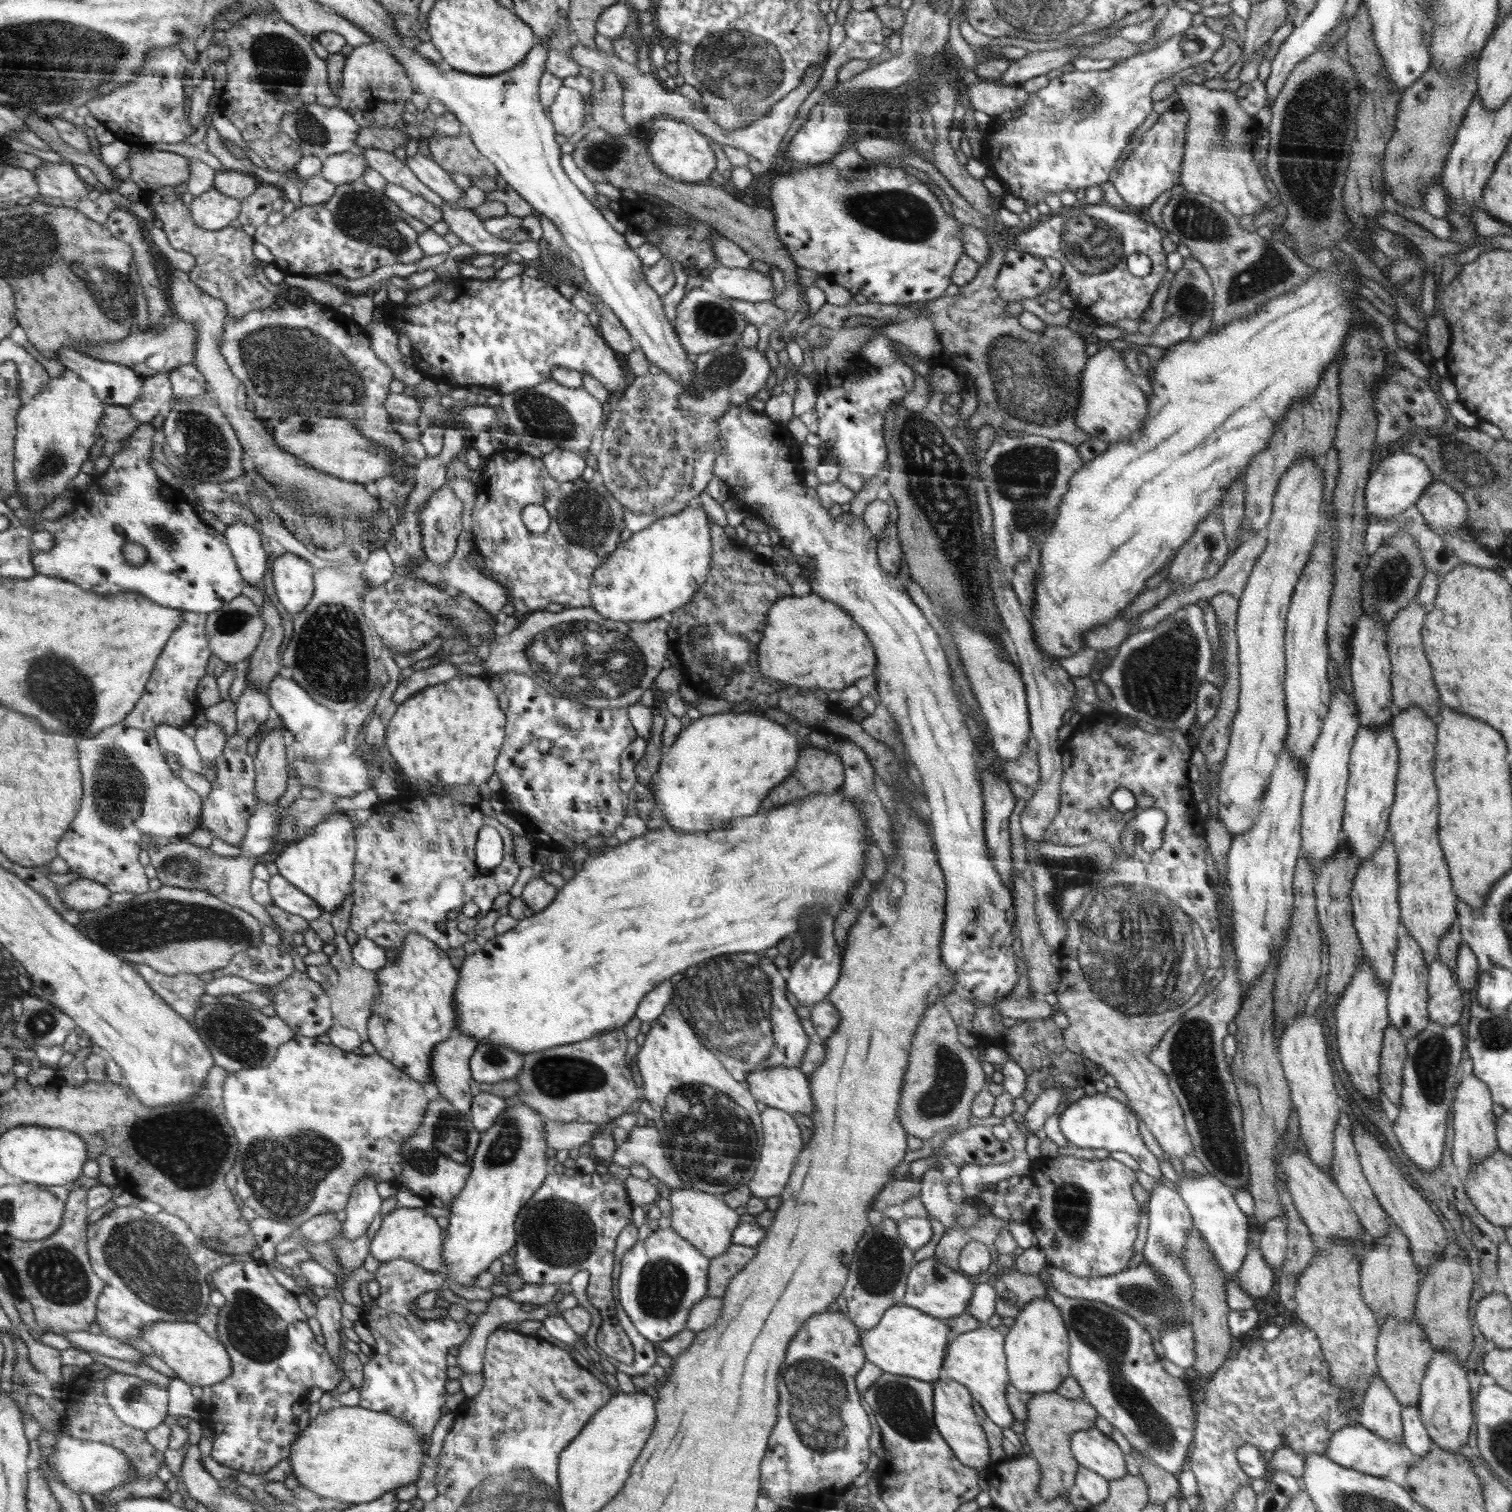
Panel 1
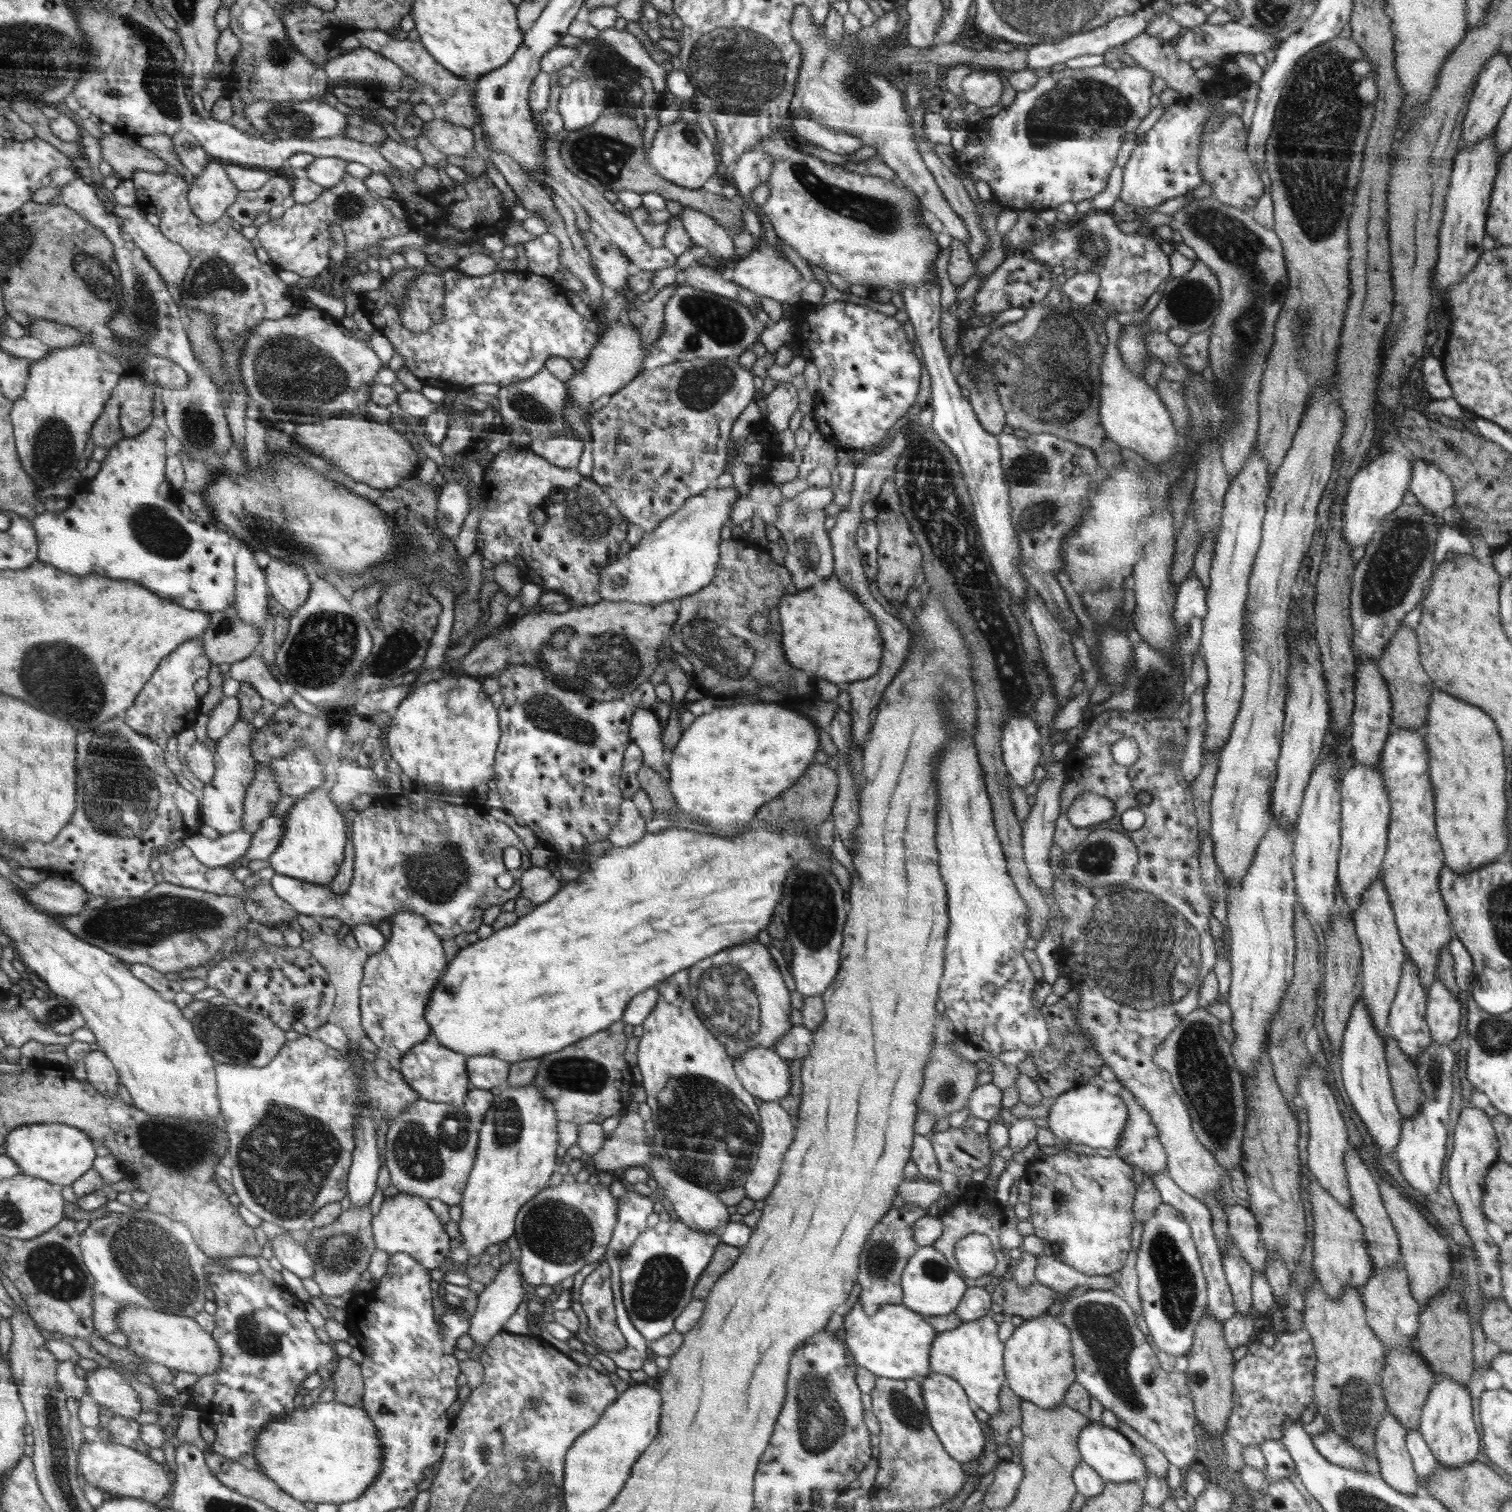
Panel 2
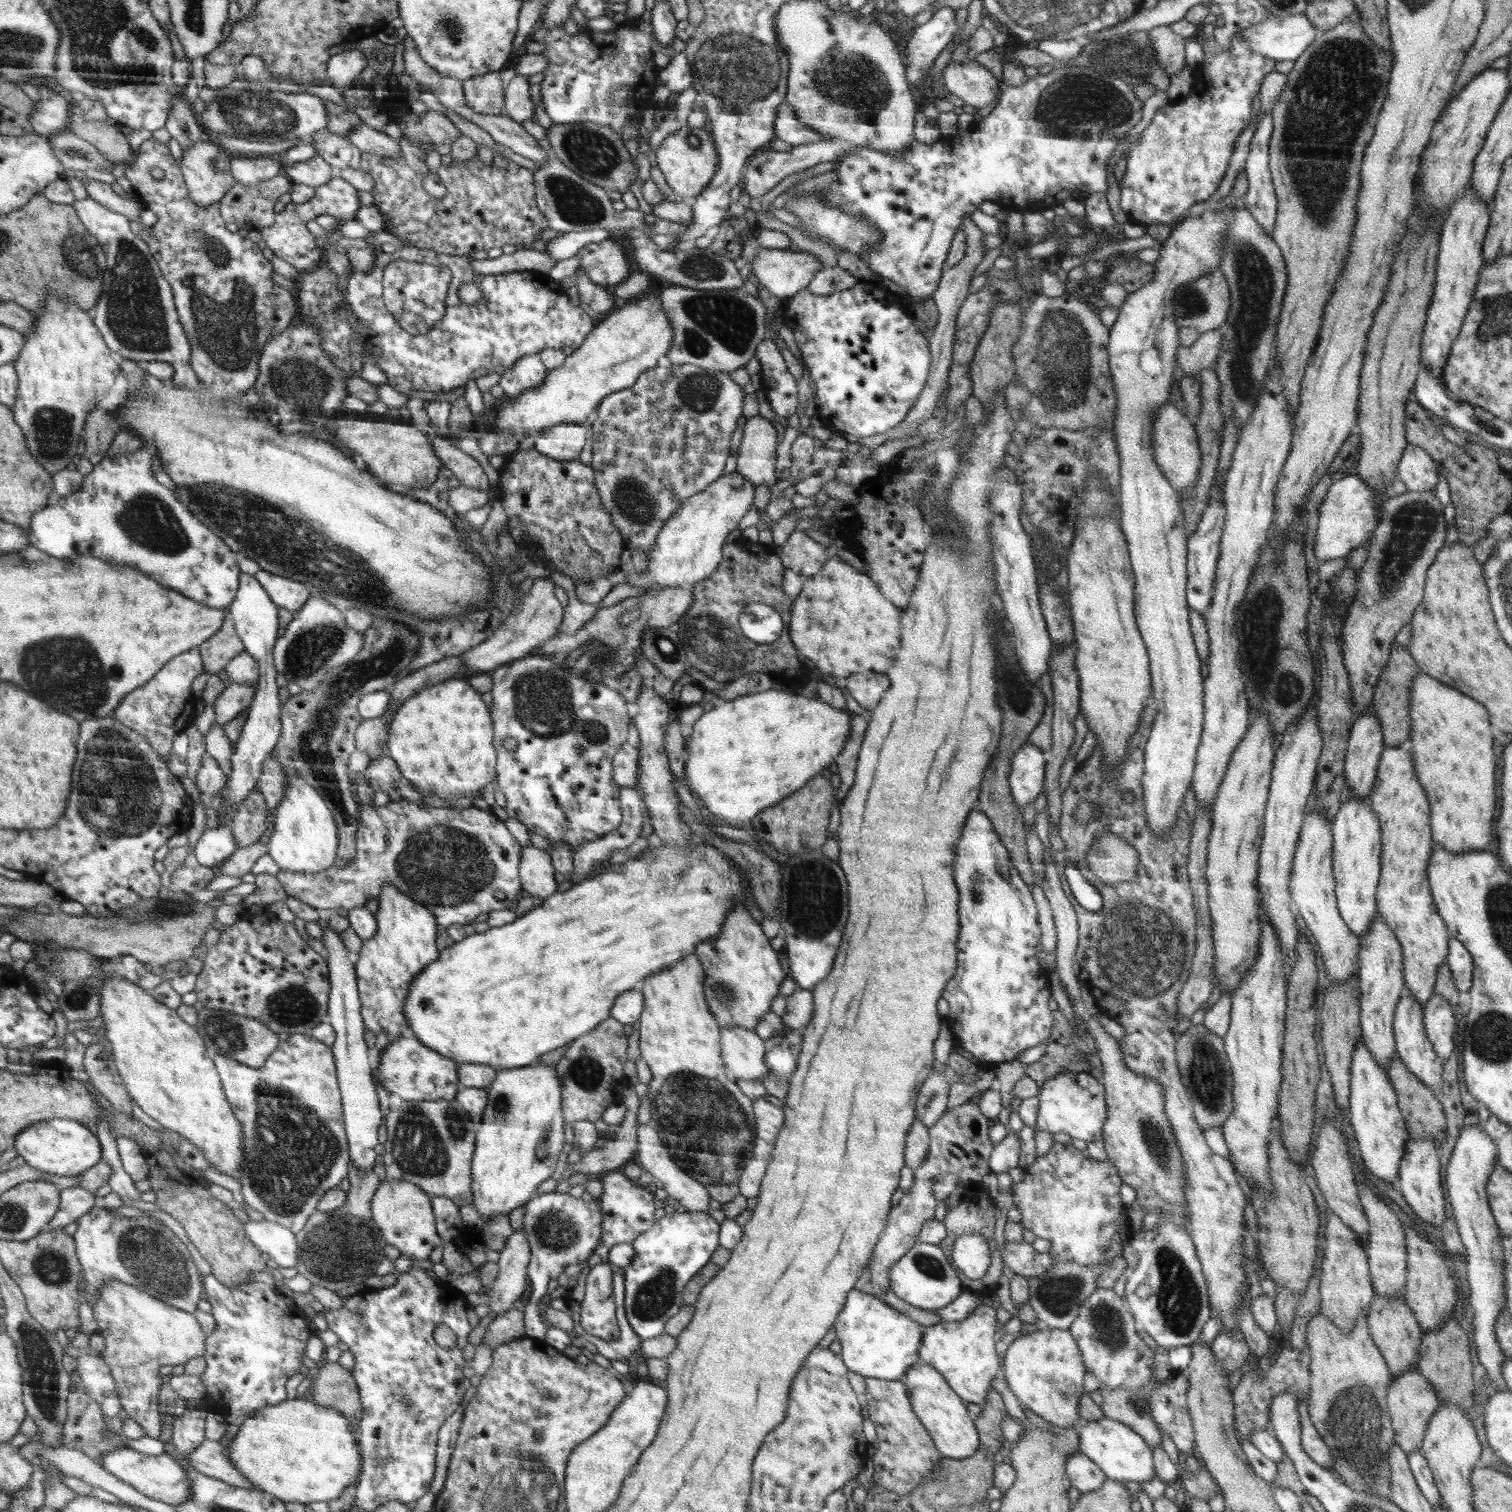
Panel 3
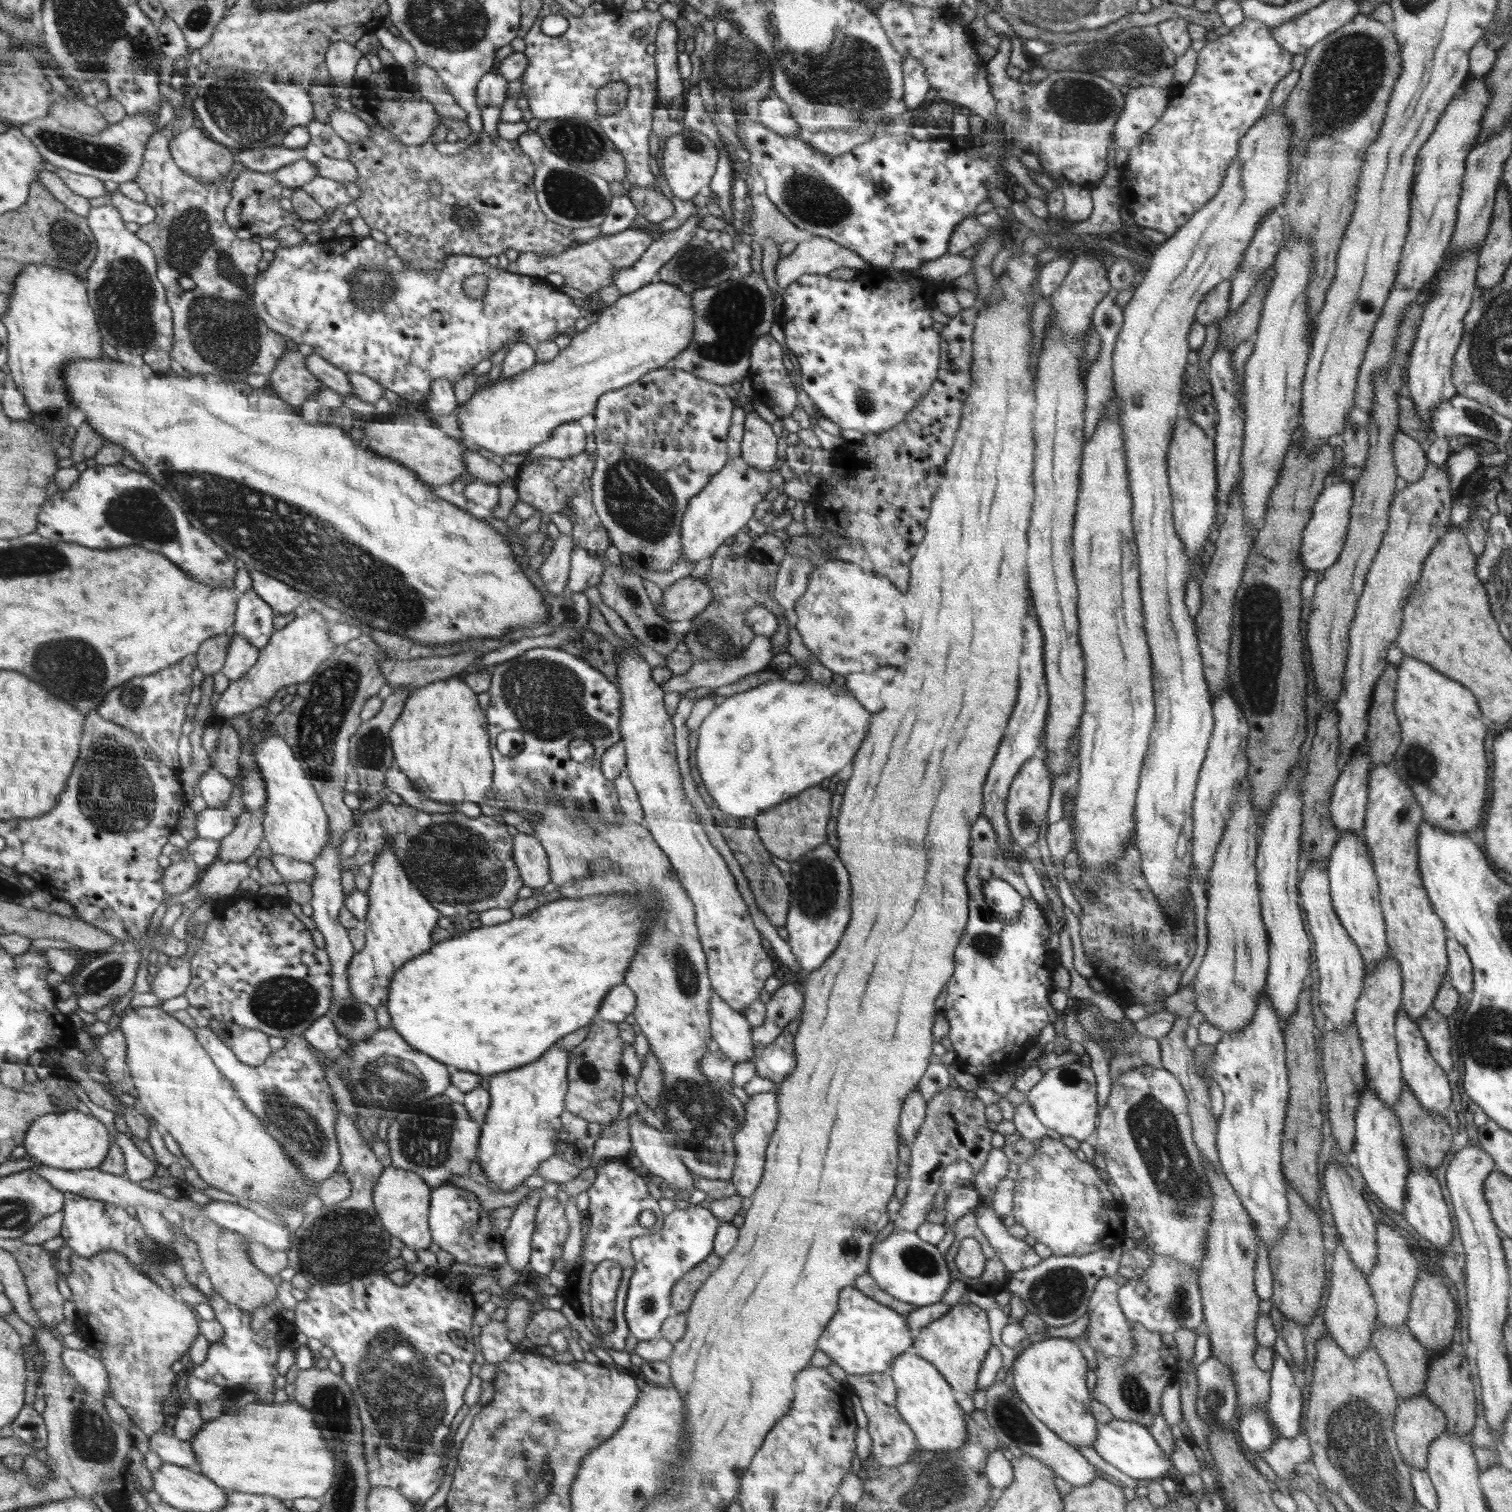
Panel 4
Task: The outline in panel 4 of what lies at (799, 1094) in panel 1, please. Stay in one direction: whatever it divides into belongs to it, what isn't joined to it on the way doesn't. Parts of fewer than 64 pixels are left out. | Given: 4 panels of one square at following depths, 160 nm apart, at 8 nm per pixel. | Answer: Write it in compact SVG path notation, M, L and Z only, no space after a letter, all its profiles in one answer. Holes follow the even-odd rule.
M713 992L710 1004L710 1017L713 1038L724 1056L732 1059L735 1064L755 1058L759 1049L752 1039L750 1021L716 992Z

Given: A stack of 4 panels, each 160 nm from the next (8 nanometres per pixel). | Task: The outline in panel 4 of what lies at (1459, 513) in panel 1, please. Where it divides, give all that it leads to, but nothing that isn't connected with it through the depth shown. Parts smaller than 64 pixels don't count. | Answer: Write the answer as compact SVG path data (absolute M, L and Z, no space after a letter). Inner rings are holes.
M1401 431L1393 438L1393 461L1397 474L1408 483L1416 482L1426 470L1428 458L1426 448Z

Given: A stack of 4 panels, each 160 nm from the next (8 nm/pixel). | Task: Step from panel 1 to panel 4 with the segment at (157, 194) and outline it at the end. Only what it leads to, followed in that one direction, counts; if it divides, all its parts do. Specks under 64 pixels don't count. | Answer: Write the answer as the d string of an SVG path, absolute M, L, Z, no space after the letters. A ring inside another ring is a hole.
M160 129L150 137L150 140L146 143L146 148L142 156L142 167L138 169L138 175L134 182L138 184L139 188L144 192L145 203L151 206L155 210L156 219L146 225L141 225L140 229L135 233L136 236L141 237L144 241L147 241L148 246L153 250L156 262L157 262L157 277L162 283L162 287L165 289L166 301L168 306L173 309L174 312L174 337L175 342L172 351L169 352L169 357L172 360L180 363L182 368L190 371L195 375L218 375L219 377L228 380L245 381L250 374L264 374L268 375L275 370L276 363L282 358L282 355L286 351L286 339L281 334L270 330L264 321L259 317L259 313L255 310L255 281L258 276L258 268L256 264L262 260L260 252L262 248L256 244L256 248L252 248L252 242L244 242L244 240L238 240L238 236L234 234L234 230L228 228L228 224L224 222L224 208L230 206L232 199L231 189L232 184L238 179L239 174L244 172L242 167L234 164L234 167L228 174L224 175L224 178L218 182L218 184L200 184L200 181L184 172L175 164L174 158L171 156L170 142L173 137L173 133L170 129Z

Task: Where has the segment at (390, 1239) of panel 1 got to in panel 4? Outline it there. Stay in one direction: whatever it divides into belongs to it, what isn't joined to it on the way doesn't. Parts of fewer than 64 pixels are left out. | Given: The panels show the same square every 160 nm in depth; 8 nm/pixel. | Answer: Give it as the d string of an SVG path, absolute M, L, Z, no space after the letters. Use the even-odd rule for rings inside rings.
M384 1168L382 1177L375 1185L374 1203L383 1227L392 1237L400 1238L405 1246L414 1252L429 1248L429 1244L433 1242L429 1225L430 1186L422 1177L401 1168Z

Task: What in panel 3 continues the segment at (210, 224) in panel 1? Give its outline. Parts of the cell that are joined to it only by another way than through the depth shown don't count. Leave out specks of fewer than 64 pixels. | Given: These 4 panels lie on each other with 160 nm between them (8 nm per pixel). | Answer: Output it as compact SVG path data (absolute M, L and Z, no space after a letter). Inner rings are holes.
M209 135L183 150L179 165L182 168L182 177L186 180L187 192L192 201L201 207L207 207L220 202L226 196L226 192L236 184L230 172L231 160L232 157L228 156L220 145L213 142Z

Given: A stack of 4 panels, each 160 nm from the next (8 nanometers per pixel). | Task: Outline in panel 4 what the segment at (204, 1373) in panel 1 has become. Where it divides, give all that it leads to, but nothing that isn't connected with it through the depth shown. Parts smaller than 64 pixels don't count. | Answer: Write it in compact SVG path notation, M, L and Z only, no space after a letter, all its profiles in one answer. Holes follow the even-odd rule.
M98 1252L96 1258L75 1254L72 1273L66 1276L77 1305L78 1333L100 1351L108 1372L112 1398L124 1407L133 1424L151 1437L164 1426L162 1402L174 1388L170 1366L192 1348L198 1338L198 1320L190 1306L172 1298L145 1272L135 1268L122 1254Z

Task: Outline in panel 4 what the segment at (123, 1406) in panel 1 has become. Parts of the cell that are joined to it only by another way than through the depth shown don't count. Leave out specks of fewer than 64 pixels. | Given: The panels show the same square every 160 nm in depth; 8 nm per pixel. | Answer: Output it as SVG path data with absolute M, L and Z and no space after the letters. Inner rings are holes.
M66 1348L63 1359L71 1373L90 1391L98 1400L104 1400L110 1395L108 1372L102 1361L88 1352L78 1348Z

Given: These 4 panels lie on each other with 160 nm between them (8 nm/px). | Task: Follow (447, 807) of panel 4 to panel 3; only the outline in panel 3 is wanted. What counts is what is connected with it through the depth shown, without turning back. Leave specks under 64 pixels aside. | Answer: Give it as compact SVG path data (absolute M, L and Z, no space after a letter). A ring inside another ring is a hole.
M383 756L378 760L371 761L368 768L354 778L366 780L375 791L399 790L401 797L406 800L415 801L418 804L426 804L424 796L414 790L414 786L398 772L396 761L390 756Z

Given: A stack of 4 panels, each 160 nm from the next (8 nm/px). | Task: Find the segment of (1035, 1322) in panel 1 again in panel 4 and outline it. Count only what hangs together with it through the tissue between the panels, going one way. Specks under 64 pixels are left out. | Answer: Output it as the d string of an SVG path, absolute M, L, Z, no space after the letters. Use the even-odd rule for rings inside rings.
M1042 1337L1031 1340L1028 1348L1018 1353L1011 1368L1015 1390L1024 1404L1031 1408L1033 1415L1043 1422L1056 1436L1068 1444L1092 1447L1097 1437L1097 1422L1090 1412L1092 1399L1086 1387L1087 1361L1077 1340L1062 1337Z

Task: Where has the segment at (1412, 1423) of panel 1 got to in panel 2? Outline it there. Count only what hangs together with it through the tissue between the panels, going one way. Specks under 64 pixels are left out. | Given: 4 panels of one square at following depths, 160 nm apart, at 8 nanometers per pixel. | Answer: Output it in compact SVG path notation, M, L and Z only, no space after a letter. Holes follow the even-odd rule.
M1418 1429L1408 1431L1405 1442L1413 1462L1414 1472L1417 1474L1417 1480L1425 1482L1425 1478L1428 1478L1439 1468L1439 1462L1424 1442L1423 1436Z

